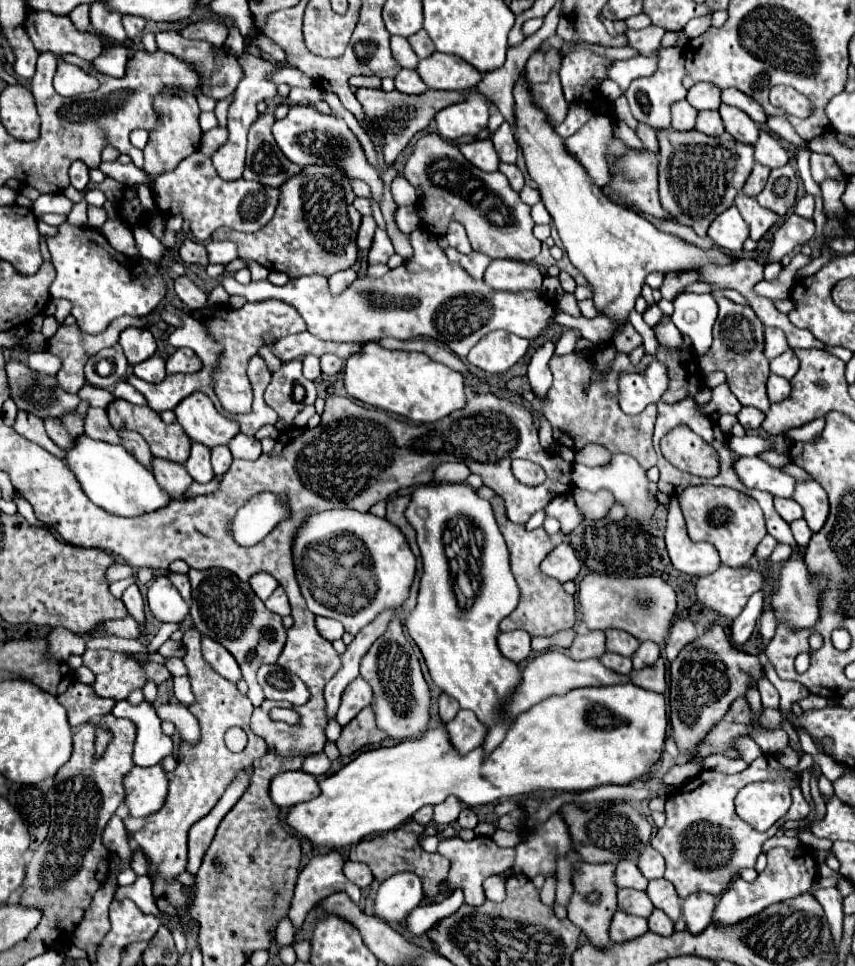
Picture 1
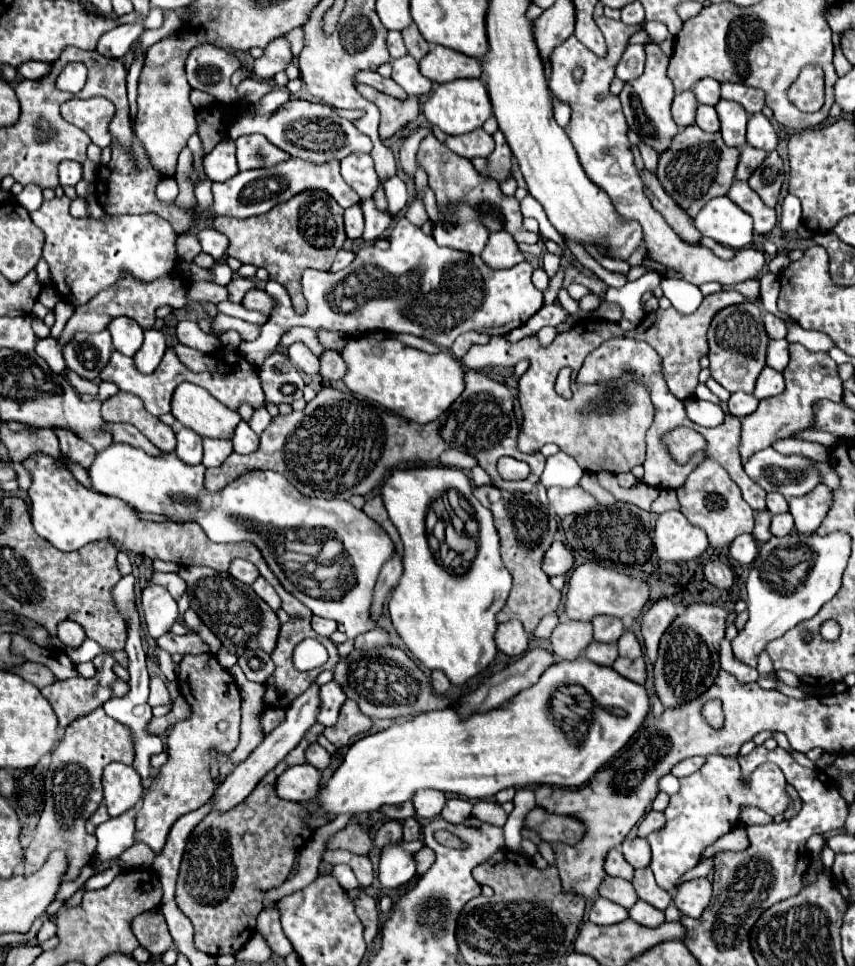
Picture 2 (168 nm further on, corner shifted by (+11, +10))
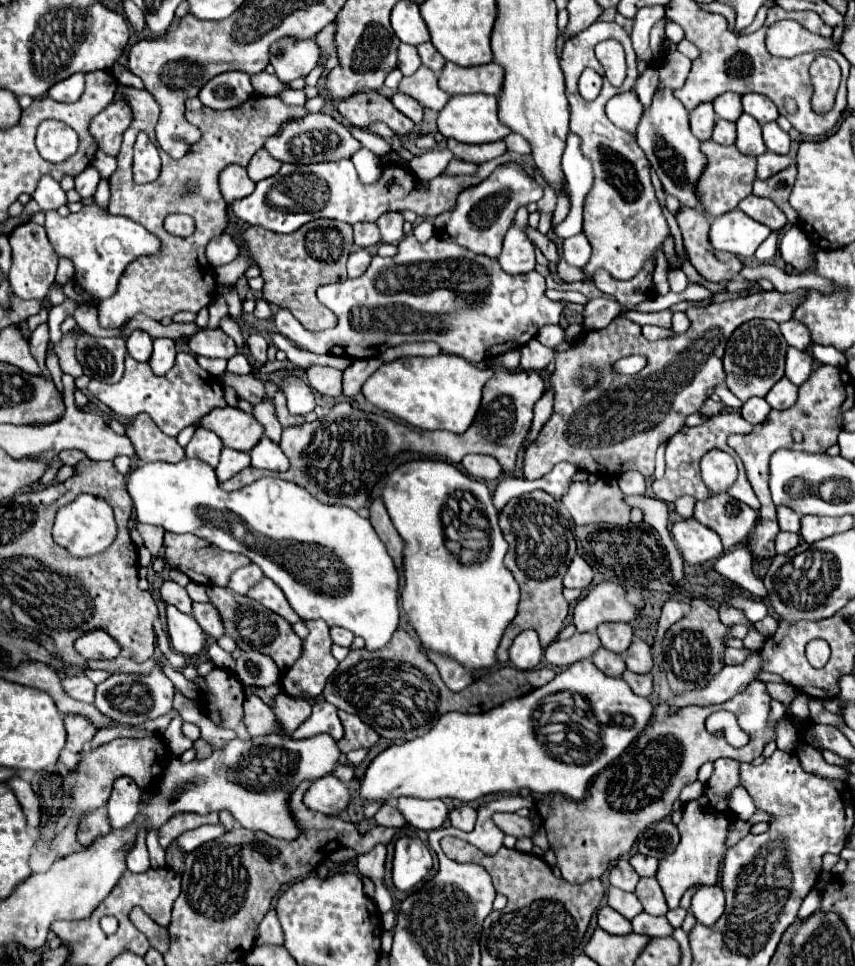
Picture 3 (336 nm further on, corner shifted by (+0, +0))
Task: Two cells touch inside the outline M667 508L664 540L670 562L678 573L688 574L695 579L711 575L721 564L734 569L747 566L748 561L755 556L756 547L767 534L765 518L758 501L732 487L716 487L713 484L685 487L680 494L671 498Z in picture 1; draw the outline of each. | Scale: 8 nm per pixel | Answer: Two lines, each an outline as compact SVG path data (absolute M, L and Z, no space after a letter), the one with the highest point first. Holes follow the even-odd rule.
M713 484L685 487L675 498L679 503L680 510L682 510L688 536L692 541L707 542L713 545L717 549L720 562L723 565L734 569L747 566L748 561L752 559L752 556L755 556L756 547L767 534L765 518L756 499L732 487L716 487Z
M675 497L668 508L664 540L670 562L678 573L695 579L711 575L721 567L719 553L707 542L695 542L688 536L687 525Z

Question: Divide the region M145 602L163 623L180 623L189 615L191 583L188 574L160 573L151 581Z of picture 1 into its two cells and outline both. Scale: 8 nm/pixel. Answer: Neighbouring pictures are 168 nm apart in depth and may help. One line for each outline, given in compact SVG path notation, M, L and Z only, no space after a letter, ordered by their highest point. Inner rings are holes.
M166 572L169 577L171 583L173 583L173 587L176 587L176 590L182 596L182 599L186 602L191 602L191 583L188 578L188 574L184 573L175 573L175 572Z
M166 573L155 576L149 586L145 602L160 622L178 624L189 615L190 603L182 599Z

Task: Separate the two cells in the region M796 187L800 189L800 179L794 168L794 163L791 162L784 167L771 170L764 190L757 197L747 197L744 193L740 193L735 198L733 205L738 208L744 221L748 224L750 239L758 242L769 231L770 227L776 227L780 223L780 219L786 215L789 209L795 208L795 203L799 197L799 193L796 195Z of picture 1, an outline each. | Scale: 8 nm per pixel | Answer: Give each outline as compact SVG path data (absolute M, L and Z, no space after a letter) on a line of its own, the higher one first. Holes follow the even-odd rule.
M791 162L771 170L764 190L755 199L762 207L774 211L782 219L789 209L795 208L799 197L799 193L796 195L796 187L800 189L800 179Z
M740 193L734 200L733 205L738 208L744 221L749 227L749 238L758 242L770 227L776 227L780 218L774 211L766 209L758 204L754 197L747 197Z

